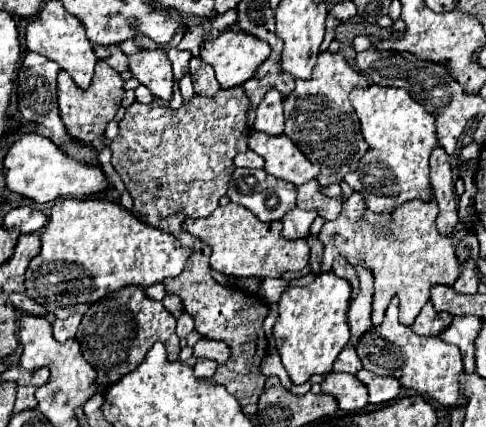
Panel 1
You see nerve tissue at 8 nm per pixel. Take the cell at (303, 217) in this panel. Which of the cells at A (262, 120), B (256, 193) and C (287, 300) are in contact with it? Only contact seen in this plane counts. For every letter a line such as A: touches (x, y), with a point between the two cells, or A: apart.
A: apart
B: touches (288, 213)
C: apart

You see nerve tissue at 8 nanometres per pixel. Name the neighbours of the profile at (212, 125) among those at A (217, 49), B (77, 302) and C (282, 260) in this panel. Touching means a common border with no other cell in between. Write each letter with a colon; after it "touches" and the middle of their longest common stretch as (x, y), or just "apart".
A: touches (231, 88)
B: touches (142, 221)
C: touches (205, 216)

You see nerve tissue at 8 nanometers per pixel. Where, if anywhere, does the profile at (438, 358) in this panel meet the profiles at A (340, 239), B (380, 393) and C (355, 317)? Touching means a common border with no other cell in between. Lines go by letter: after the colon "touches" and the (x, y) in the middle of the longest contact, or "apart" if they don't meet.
A: touches (397, 314)
B: touches (384, 375)
C: touches (362, 335)

